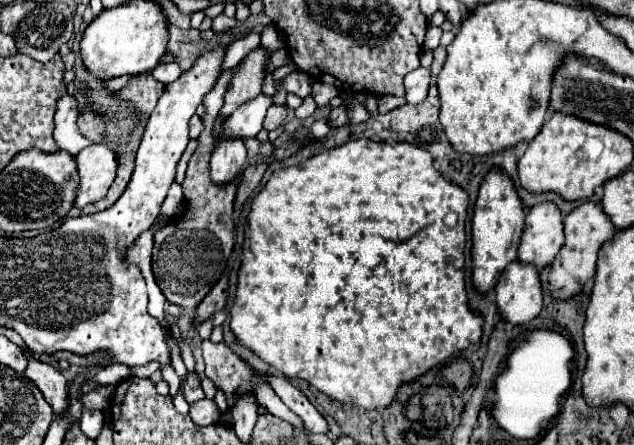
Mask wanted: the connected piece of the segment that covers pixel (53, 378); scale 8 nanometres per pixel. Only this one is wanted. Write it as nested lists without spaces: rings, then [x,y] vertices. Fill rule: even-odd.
[[[29,347],[25,349],[25,357],[29,357],[25,375],[41,389],[41,393],[45,395],[45,401],[49,401],[49,405],[53,407],[55,413],[65,411],[65,407],[67,407],[67,381],[65,381],[65,377],[51,363],[43,363],[43,361],[35,359],[33,351]]]

